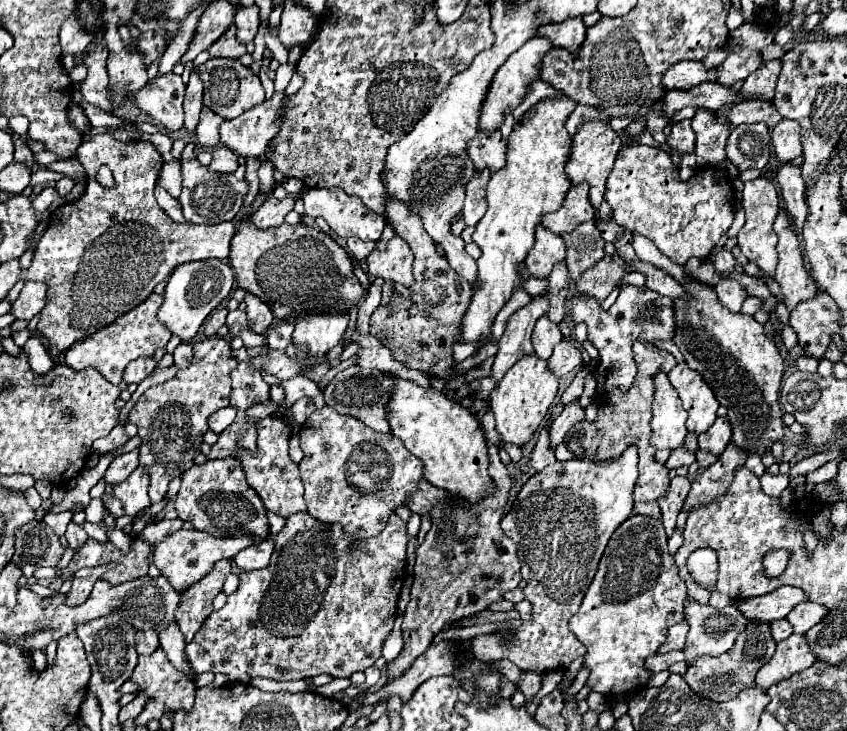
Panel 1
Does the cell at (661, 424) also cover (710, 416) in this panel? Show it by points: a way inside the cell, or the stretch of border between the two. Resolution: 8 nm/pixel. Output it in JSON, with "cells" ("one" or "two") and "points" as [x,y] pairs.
{"cells":"two","points":[[667,372],[672,387],[678,392],[682,405],[688,412],[686,421],[687,432]]}

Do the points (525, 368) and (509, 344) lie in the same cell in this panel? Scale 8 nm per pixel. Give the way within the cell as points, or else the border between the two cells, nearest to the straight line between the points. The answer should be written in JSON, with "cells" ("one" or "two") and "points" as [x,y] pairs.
{"cells":"two","points":[[497,384],[500,383],[504,375],[526,353],[528,355],[535,354]]}

